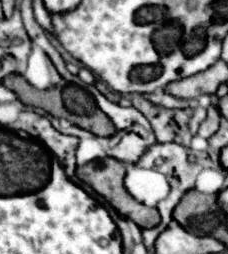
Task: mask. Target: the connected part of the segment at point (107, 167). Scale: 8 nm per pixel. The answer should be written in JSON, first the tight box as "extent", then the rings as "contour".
{"extent":[75,158,159,228],"contour":[[[103,158],[99,160],[99,168],[97,162],[89,162],[77,166],[75,174],[81,182],[89,184],[97,194],[101,194],[121,216],[133,220],[139,228],[153,228],[159,224],[159,212],[155,208],[143,206],[135,198],[131,198],[131,194],[127,194],[123,186],[123,162],[115,158]]]}

